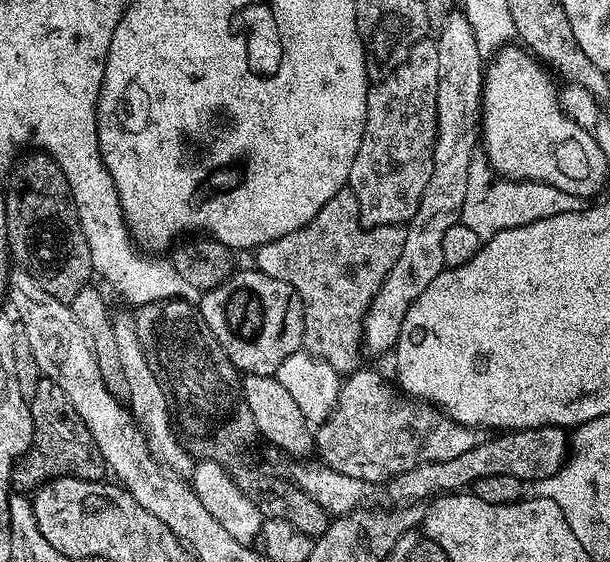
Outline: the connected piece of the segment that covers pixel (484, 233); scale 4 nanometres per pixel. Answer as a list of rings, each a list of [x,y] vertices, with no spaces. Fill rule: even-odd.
[[[476,154],[468,166],[468,190],[464,193],[464,202],[469,211],[474,211],[475,221],[470,214],[466,214],[460,222],[469,228],[476,225],[478,237],[484,242],[500,234],[500,230],[512,230],[540,218],[552,218],[556,214],[578,212],[586,206],[583,197],[568,194],[556,186],[548,186],[535,180],[509,180],[508,177],[501,176],[482,154]],[[494,215],[498,215],[495,220]]]

